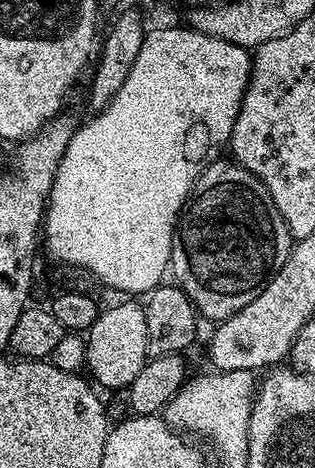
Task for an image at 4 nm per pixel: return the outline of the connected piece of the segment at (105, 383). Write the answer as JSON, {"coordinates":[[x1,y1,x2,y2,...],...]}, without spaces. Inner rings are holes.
{"coordinates":[[121,299,118,305,113,305,110,309,102,308,98,312,95,323,88,329,85,337,85,369,102,390,124,390,133,382,135,375,143,371,149,356,147,315,140,300]]}

